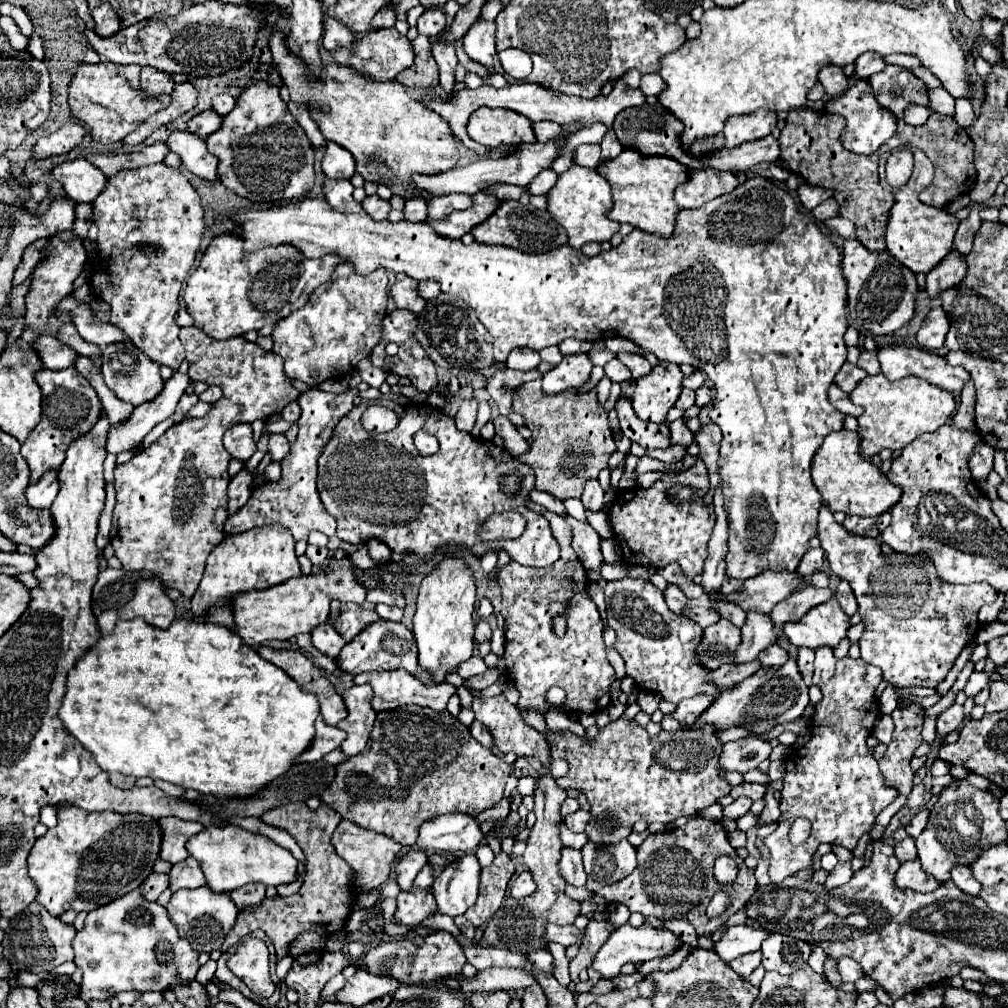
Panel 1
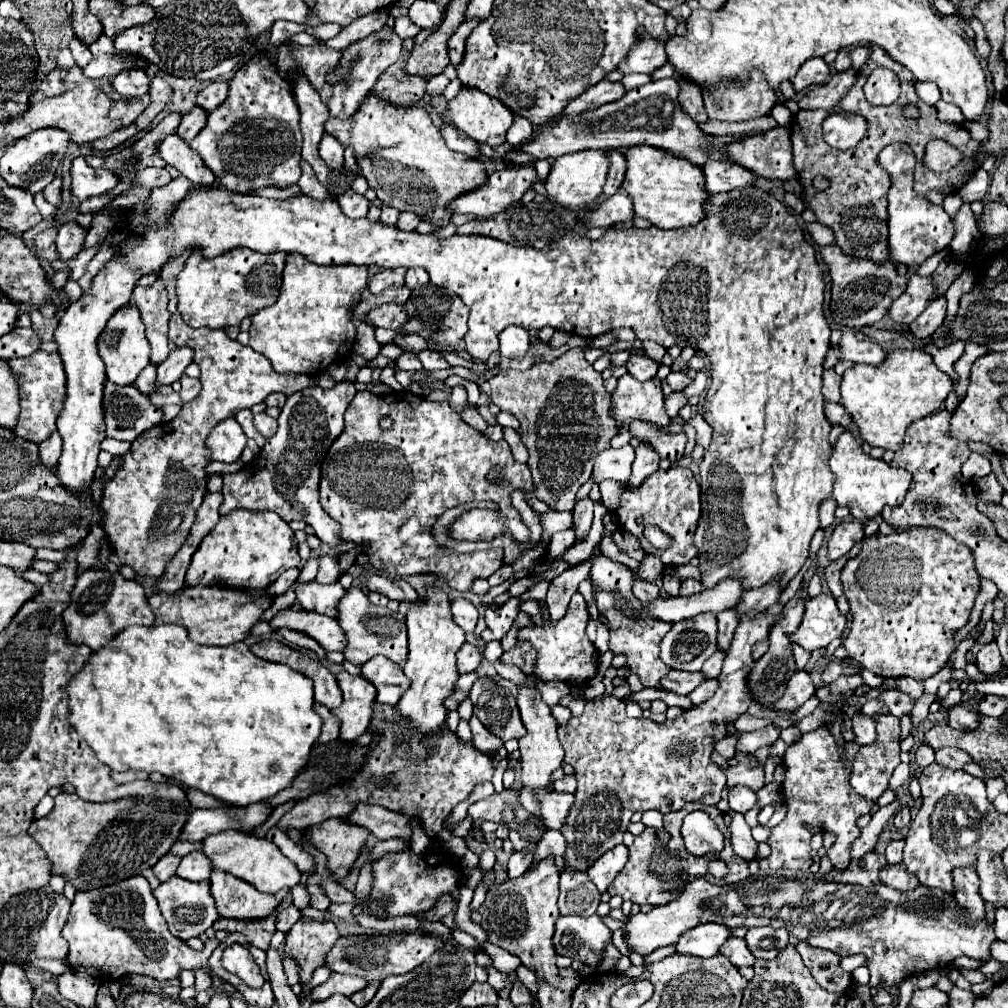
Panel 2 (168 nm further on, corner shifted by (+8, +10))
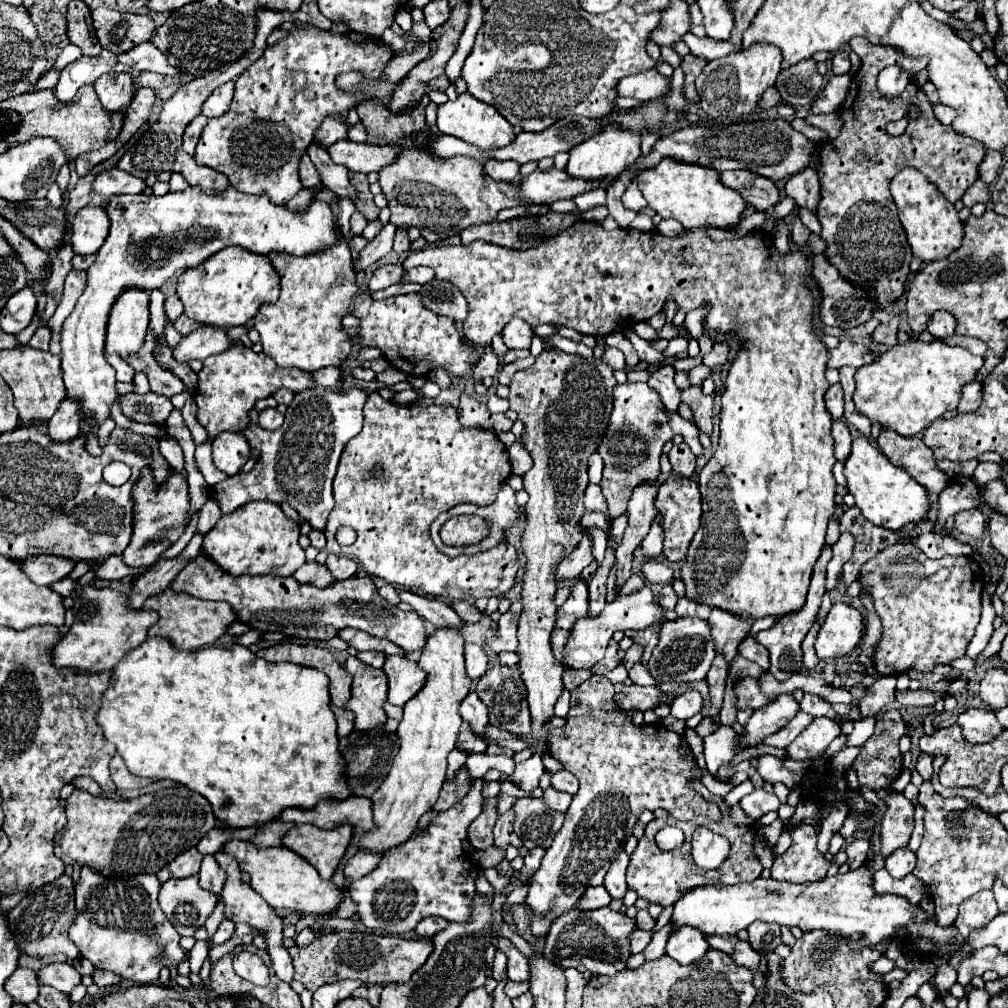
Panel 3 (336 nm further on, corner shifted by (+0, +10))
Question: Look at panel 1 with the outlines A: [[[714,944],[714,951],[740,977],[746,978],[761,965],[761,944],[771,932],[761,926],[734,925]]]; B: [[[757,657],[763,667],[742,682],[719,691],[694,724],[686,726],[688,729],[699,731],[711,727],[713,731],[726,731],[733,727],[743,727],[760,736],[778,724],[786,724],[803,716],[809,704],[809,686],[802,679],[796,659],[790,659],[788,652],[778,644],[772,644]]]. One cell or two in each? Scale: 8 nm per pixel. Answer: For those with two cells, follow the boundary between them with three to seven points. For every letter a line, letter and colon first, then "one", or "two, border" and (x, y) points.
A: two, border (758, 951), (739, 955), (729, 963)
B: two, border (790, 659), (779, 667), (763, 667)

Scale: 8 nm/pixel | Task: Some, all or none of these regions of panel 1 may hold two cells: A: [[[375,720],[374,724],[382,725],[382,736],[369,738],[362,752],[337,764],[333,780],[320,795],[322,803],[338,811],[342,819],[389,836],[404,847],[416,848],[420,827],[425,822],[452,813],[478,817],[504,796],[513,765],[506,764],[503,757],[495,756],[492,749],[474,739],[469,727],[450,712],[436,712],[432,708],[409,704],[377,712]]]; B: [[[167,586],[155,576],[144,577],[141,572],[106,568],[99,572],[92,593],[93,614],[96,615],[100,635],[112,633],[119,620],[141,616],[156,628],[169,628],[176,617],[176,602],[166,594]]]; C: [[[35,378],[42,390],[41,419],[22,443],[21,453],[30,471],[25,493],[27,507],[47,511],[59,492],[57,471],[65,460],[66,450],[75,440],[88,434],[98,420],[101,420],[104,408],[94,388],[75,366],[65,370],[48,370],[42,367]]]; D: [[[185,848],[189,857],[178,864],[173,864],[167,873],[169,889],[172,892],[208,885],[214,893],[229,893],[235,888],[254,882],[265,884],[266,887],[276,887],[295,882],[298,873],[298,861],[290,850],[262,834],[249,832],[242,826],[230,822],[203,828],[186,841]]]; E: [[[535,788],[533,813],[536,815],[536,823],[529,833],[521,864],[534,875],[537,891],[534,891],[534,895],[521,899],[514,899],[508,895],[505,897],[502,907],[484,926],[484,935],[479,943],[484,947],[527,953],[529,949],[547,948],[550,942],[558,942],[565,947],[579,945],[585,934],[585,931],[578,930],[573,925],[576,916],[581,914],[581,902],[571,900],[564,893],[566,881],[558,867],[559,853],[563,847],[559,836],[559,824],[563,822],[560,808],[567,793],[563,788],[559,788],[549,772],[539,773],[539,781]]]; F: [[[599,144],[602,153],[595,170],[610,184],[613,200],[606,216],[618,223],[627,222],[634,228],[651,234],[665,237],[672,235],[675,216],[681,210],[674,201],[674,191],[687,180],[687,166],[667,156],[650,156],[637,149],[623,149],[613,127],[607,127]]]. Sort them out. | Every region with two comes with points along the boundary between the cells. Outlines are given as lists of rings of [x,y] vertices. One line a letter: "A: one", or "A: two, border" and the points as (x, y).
A: one
B: one
C: two, border (56, 472), (50, 471), (35, 483), (29, 485)
D: two, border (189, 856), (191, 855), (196, 860), (206, 884)
E: two, border (572, 925), (548, 922), (542, 929), (542, 940), (547, 945)
F: two, border (623, 149), (617, 155), (610, 156), (600, 162)

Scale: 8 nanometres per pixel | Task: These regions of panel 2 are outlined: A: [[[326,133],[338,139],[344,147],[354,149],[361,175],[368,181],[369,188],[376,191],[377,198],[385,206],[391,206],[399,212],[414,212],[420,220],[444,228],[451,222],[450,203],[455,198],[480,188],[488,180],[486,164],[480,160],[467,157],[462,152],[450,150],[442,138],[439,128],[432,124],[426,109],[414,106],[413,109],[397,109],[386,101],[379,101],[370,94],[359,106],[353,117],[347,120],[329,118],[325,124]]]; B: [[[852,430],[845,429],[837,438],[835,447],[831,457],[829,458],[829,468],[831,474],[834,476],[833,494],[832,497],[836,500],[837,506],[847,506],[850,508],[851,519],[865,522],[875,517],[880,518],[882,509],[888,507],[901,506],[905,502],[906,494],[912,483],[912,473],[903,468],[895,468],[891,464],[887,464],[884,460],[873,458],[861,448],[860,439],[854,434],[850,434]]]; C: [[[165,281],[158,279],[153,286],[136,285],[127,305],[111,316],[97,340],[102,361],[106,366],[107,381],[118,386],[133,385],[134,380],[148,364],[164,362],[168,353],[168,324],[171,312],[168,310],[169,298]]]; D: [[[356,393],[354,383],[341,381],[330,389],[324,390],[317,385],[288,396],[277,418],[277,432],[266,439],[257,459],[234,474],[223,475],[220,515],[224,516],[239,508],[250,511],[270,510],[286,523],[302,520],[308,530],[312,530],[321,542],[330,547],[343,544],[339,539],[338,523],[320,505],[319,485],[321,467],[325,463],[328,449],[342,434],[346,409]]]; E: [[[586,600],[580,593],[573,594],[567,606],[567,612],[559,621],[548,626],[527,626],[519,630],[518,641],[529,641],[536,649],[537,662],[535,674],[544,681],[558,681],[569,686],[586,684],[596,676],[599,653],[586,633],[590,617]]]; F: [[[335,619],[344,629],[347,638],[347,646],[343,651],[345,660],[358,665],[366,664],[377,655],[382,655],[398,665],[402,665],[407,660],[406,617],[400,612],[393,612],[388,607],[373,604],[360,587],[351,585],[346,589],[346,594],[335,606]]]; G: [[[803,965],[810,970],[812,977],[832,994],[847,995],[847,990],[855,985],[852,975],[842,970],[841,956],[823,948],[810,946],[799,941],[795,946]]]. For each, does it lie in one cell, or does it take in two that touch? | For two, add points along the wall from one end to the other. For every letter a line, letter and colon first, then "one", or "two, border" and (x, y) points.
A: one
B: one
C: two, border (127, 305), (132, 304), (139, 311), (144, 334), (150, 346), (151, 363)
D: one
E: one
F: one
G: one

